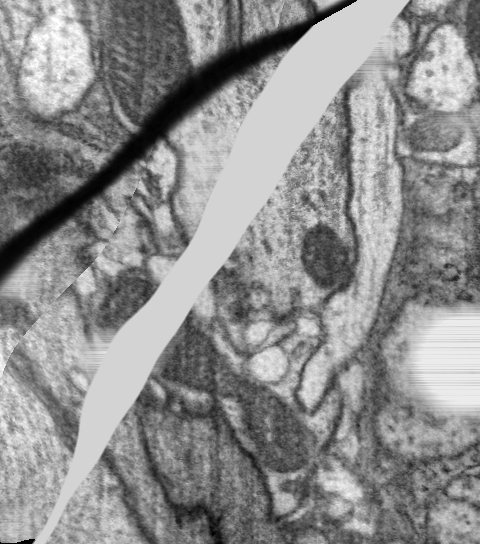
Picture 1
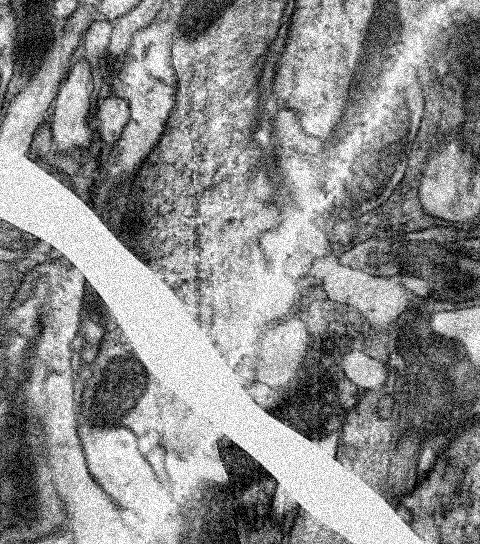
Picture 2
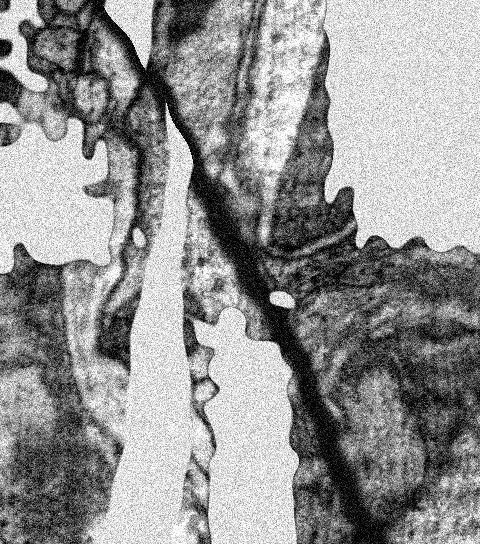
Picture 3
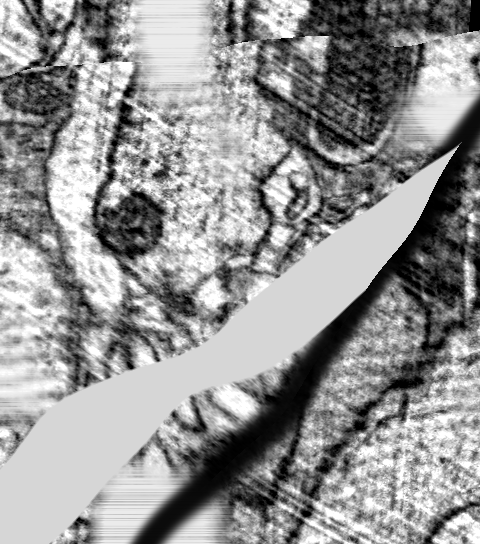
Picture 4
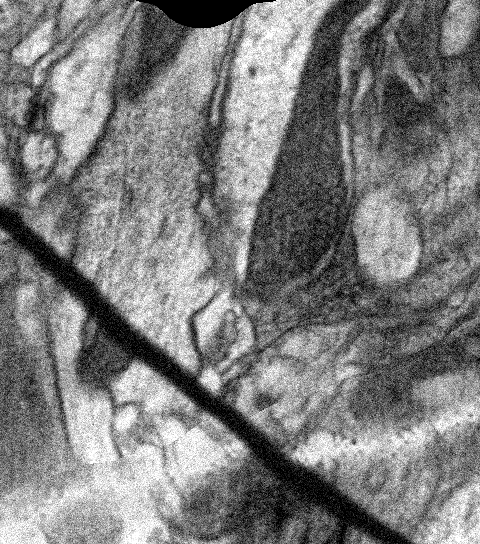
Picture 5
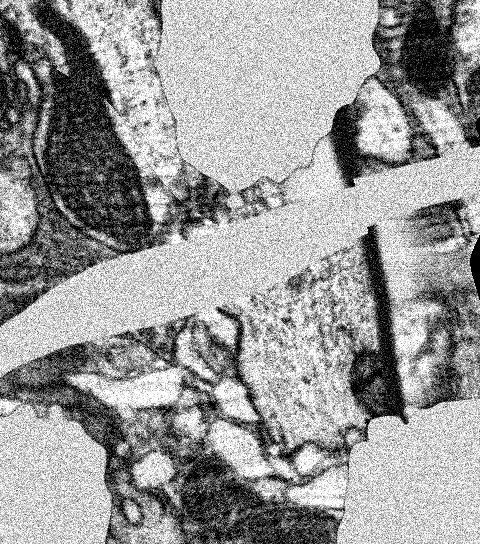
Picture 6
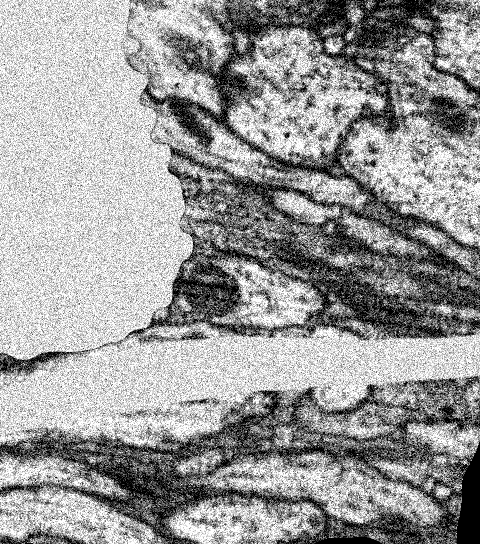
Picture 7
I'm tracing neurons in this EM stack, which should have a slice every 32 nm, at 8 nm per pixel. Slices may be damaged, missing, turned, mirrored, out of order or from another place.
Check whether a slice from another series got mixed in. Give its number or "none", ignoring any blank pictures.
7

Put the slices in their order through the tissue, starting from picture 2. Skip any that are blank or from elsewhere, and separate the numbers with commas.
2, 6, 5, 3, 1, 4

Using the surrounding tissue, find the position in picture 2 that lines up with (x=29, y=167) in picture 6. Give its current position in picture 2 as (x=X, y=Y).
(x=425, y=132)

